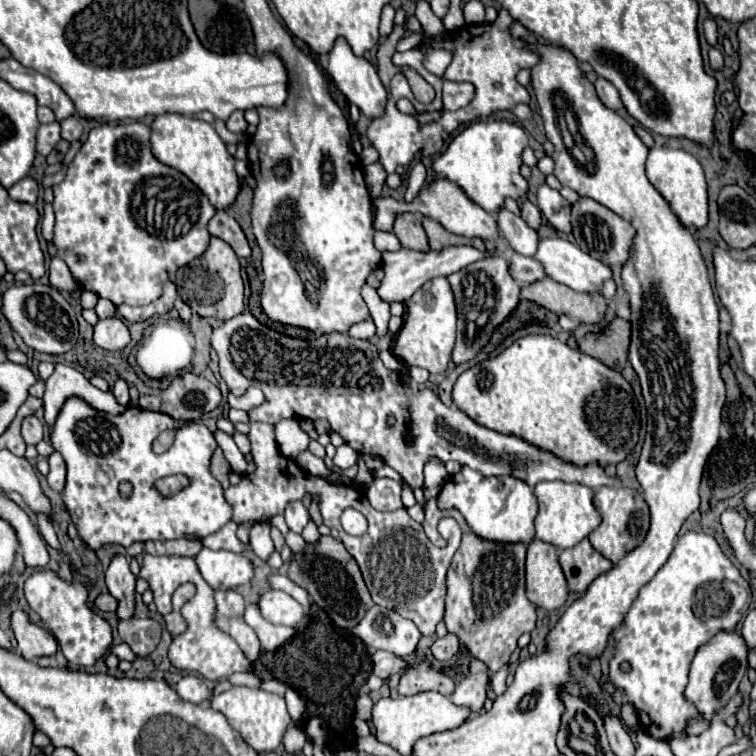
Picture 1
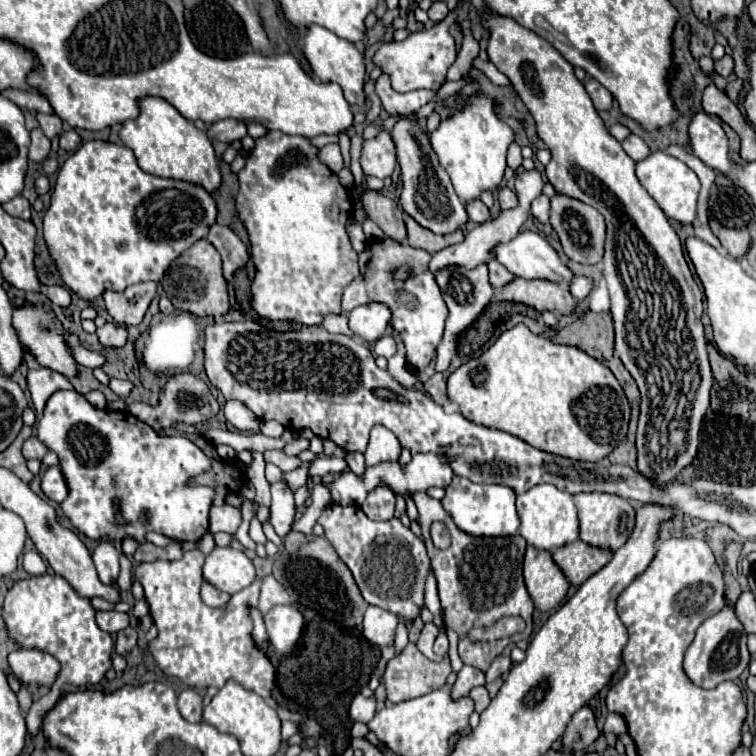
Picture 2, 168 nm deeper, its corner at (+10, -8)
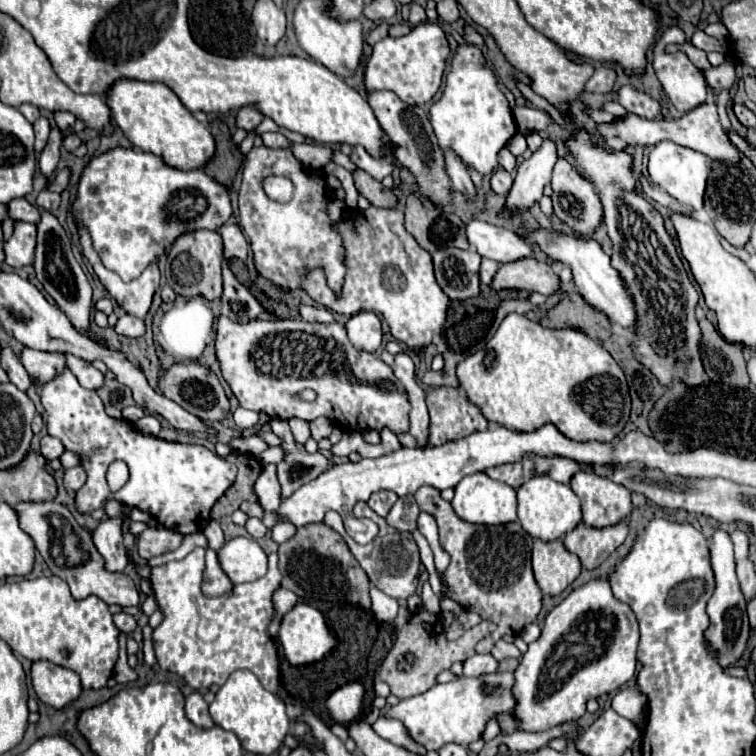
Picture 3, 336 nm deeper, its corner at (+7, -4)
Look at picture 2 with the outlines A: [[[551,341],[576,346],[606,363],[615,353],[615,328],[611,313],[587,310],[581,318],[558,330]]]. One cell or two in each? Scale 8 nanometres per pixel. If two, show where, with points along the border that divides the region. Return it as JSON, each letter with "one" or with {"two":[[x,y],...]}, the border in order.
{"A":"one"}

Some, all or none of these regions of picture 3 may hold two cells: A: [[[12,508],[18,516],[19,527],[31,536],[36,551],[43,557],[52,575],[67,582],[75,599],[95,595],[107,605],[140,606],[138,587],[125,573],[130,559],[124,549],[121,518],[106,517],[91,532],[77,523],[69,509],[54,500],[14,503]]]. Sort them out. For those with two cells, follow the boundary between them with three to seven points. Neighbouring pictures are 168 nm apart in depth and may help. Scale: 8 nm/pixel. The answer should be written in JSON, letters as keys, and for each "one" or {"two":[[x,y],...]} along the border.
{"A":{"two":[[91,532],[94,547],[102,558],[105,568],[108,571],[124,572]]}}

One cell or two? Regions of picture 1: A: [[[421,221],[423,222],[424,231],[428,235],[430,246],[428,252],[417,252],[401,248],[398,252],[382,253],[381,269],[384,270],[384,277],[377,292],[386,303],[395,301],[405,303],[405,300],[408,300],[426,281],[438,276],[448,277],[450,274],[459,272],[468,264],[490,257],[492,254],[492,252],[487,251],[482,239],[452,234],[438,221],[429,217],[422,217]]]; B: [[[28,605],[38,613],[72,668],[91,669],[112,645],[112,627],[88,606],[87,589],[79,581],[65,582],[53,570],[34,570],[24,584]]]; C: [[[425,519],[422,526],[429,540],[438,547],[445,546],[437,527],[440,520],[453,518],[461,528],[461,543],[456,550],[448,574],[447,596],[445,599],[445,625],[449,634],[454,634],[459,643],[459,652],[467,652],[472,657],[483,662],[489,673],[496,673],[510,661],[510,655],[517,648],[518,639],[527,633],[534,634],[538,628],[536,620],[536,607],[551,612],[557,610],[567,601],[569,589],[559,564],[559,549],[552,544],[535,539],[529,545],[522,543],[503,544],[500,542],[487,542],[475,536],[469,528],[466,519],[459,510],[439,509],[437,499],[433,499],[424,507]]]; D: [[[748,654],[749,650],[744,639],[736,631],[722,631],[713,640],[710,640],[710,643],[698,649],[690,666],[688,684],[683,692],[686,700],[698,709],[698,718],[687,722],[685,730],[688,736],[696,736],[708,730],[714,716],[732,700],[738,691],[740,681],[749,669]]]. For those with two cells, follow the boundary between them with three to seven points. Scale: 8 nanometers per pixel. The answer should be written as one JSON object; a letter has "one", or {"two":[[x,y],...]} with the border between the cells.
{"A":{"two":[[430,249],[437,250],[449,245],[465,245],[486,251]]},"B":"one","C":{"two":[[527,545],[524,557],[524,593],[535,607]]},"D":"one"}

